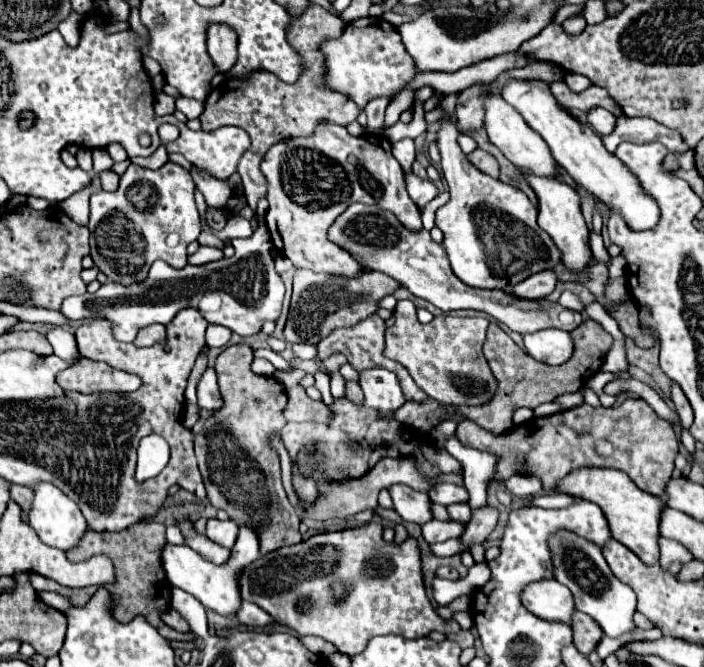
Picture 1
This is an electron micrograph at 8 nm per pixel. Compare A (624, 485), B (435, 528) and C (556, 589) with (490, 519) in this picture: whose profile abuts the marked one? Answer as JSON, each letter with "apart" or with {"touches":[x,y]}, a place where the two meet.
{"A":"apart","B":{"touches":[463,530]},"C":"apart"}

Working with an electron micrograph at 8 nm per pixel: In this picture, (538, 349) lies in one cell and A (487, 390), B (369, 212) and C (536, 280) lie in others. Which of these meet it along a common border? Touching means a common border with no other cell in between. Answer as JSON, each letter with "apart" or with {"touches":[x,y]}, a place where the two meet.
{"A":"apart","B":{"touches":[547,328]},"C":"apart"}

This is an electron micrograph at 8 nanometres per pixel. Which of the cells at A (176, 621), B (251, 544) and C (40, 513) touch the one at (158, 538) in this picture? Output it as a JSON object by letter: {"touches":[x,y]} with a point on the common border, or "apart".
{"A":{"touches":[169,624]},"B":{"touches":[162,566]},"C":{"touches":[79,541]}}

